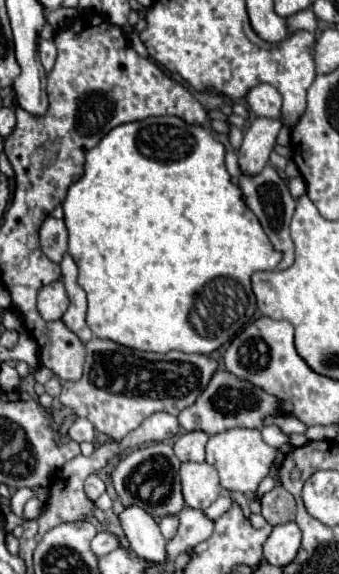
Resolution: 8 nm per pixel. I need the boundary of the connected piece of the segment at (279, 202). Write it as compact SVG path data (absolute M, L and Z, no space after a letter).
M232 151L226 155L226 169L228 169L228 173L230 173L232 177L238 179L240 189L242 189L242 193L244 193L244 197L246 197L248 207L250 207L250 209L254 211L254 215L260 219L260 223L262 223L262 227L264 227L264 231L266 231L270 243L274 245L274 249L278 249L278 251L284 253L284 257L282 257L278 269L288 269L288 267L294 263L294 243L292 243L292 239L290 239L288 227L290 227L290 219L292 219L292 215L294 215L296 201L290 197L284 179L280 179L278 173L274 171L274 167L270 167L270 165L266 165L266 169L262 169L262 173L258 173L258 175L254 175L254 177L246 177L246 173L242 173L242 171L238 169L238 159L236 159L236 153L232 153Z

